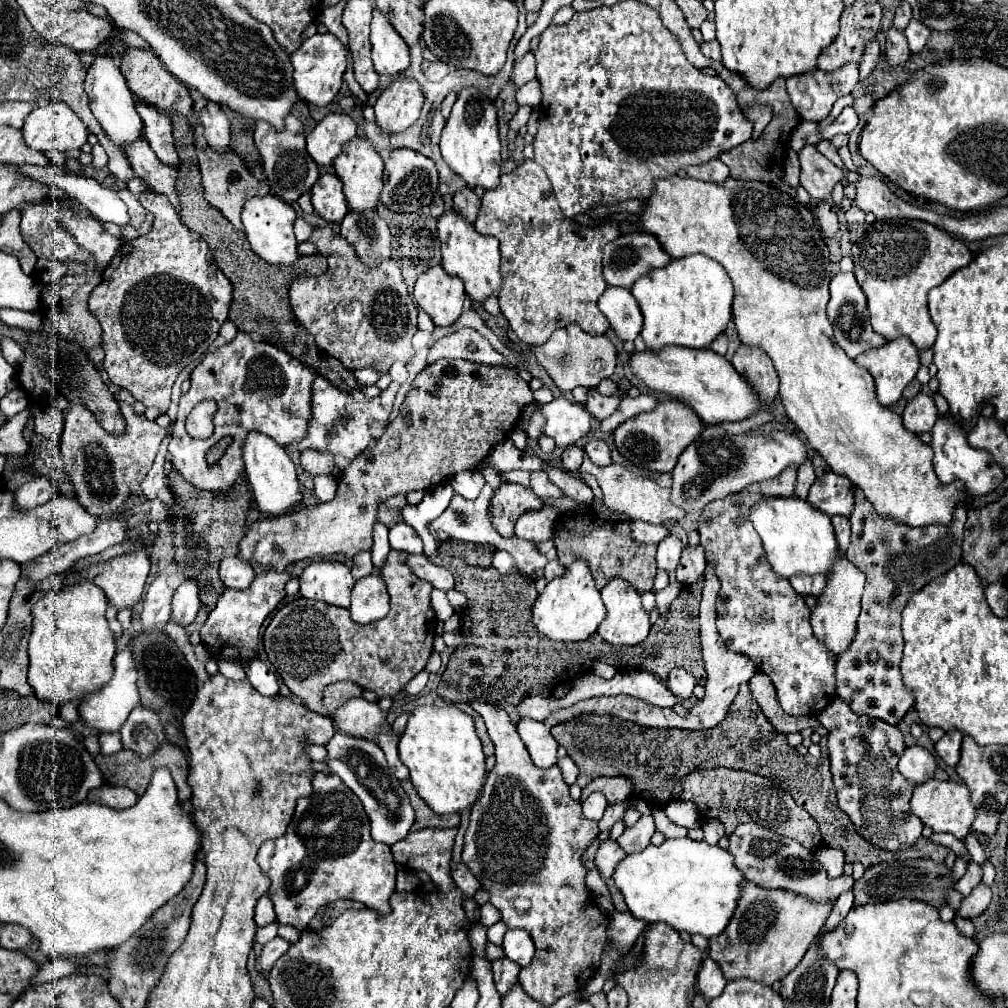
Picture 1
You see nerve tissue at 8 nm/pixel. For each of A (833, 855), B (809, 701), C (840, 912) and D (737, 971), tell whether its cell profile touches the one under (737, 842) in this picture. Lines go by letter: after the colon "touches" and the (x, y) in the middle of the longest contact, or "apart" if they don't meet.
A: touches (824, 867)
B: apart
C: touches (841, 893)
D: touches (789, 891)

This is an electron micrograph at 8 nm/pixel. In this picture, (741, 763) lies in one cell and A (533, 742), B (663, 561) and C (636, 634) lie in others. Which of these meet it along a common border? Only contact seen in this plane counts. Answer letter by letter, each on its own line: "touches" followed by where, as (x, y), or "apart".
A: touches (554, 737)
B: apart
C: apart

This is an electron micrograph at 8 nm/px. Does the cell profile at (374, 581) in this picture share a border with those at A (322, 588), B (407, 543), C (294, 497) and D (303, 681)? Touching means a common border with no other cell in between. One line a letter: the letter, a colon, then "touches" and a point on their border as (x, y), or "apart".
A: touches (350, 593)
B: apart
C: apart
D: touches (381, 616)

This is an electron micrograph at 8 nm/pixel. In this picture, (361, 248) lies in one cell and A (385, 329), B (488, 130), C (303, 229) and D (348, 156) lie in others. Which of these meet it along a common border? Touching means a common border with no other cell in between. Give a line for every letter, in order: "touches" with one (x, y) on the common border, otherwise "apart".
A: touches (357, 255)
B: apart
C: apart
D: touches (362, 211)

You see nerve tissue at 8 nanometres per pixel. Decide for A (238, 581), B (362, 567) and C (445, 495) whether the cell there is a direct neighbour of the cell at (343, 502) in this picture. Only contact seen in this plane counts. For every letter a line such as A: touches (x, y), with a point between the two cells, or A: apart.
A: touches (246, 560)
B: touches (361, 550)
C: touches (436, 485)

